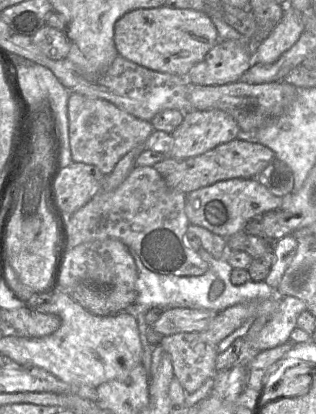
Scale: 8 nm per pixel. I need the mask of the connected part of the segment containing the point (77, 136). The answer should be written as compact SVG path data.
M70 93L68 102L69 138L74 162L98 167L106 176L132 149L146 144L155 130L150 121L139 119L107 100Z

